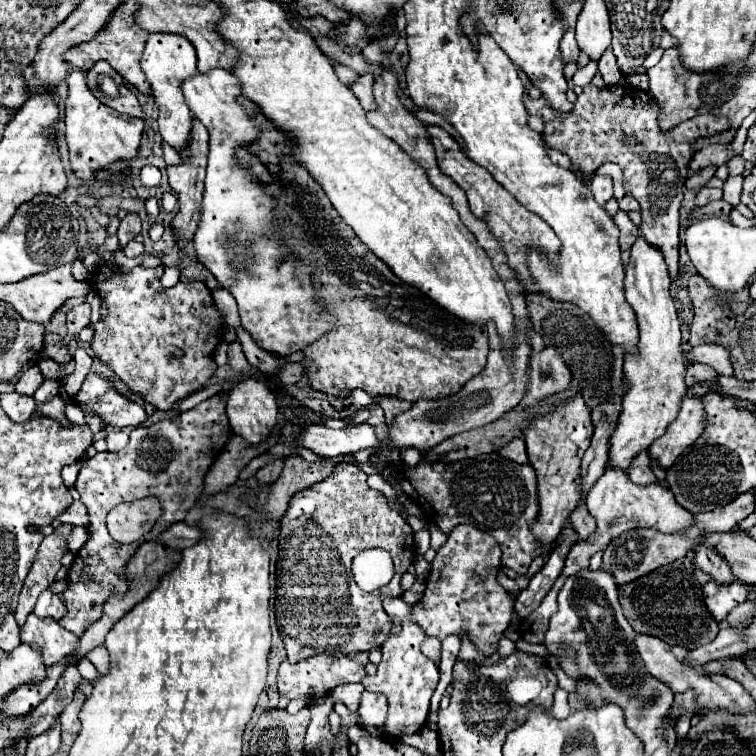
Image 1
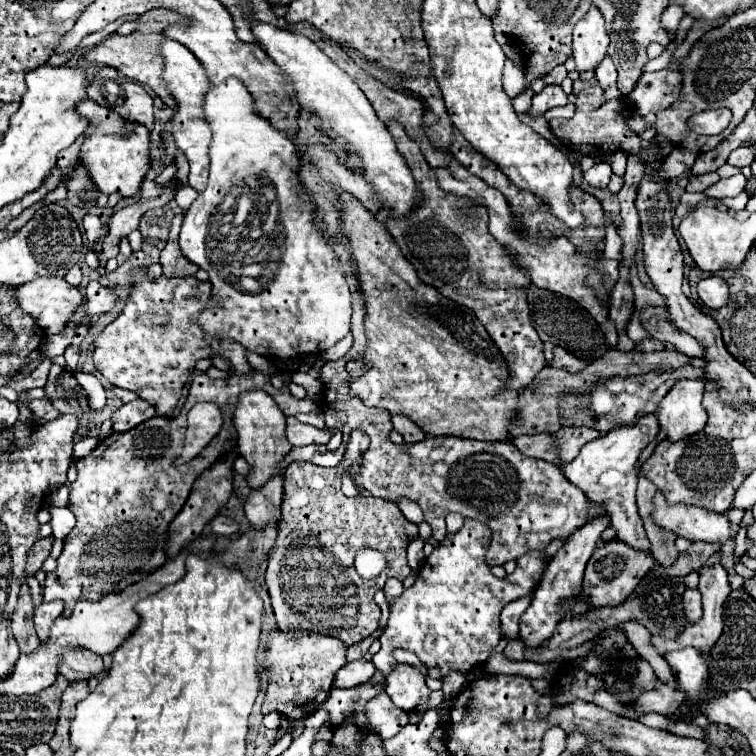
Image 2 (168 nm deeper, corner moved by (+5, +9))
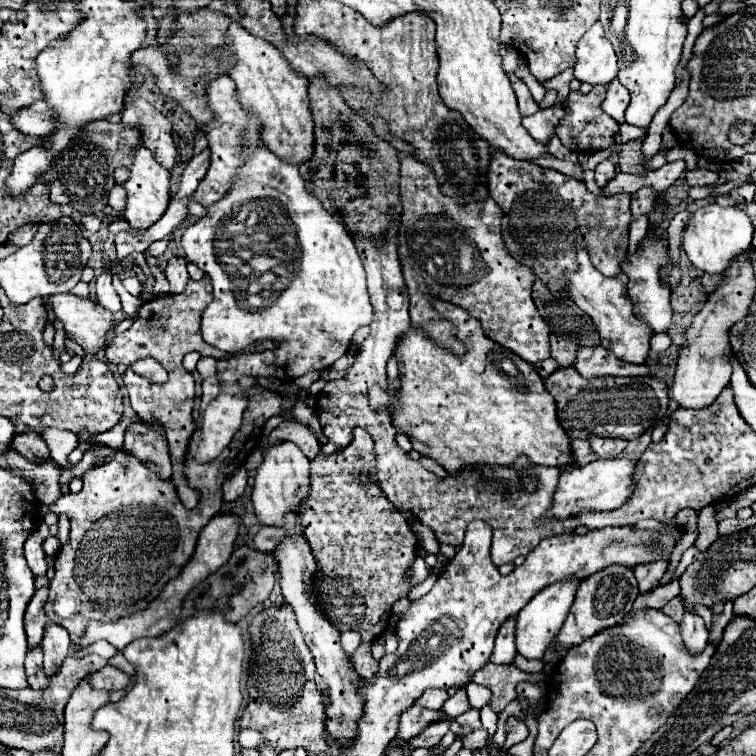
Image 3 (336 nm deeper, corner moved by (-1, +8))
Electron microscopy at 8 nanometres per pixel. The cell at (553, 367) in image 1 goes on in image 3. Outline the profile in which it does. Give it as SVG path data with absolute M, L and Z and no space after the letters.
M582 347L578 351L578 359L574 363L574 369L580 371L580 375L586 379L606 377L606 375L618 375L618 377L652 375L648 365L624 363L614 353L606 351L604 347Z

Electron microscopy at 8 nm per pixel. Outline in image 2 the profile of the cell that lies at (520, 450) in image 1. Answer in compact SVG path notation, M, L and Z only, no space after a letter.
M540 434L540 436L518 436L514 440L514 446L524 454L524 456L534 456L534 458L542 458L548 462L556 464L556 454L550 442L548 434Z

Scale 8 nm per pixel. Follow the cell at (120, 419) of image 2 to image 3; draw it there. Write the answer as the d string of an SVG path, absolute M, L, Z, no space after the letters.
M142 421L134 423L124 437L124 451L136 455L148 469L158 473L160 479L172 479L170 455L166 449L166 439L160 427L150 427Z

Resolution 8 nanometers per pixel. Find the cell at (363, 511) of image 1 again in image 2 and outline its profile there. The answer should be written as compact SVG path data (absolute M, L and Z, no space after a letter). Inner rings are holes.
M354 430L348 442L342 465L326 468L308 462L292 462L284 472L284 502L282 502L282 522L276 538L276 546L270 552L268 568L266 568L266 586L272 600L272 610L282 632L296 634L326 634L340 638L346 646L352 646L378 630L380 608L374 604L374 592L384 588L384 582L394 576L404 580L410 574L410 566L406 560L408 544L418 536L418 526L404 518L396 502L374 498L370 492L360 490L356 496L348 498L342 494L342 476L350 472L352 466L369 447L369 436L361 430ZM359 444L359 446L358 446ZM361 444L363 450L361 450ZM358 548L376 548L384 552L388 566L374 580L362 580L354 570L354 552ZM338 564L342 570L332 570Z

